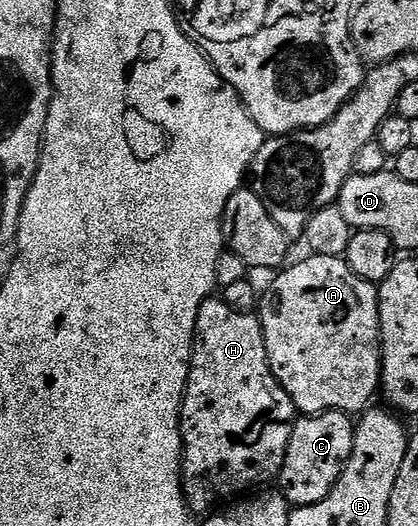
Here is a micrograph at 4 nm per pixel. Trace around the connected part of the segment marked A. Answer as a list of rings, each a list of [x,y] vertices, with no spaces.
[[[307,254],[304,260],[293,264],[284,267],[271,288],[264,287],[259,297],[257,315],[263,327],[267,365],[295,403],[296,413],[308,416],[318,412],[362,413],[381,388],[378,287],[353,274],[341,256]]]

